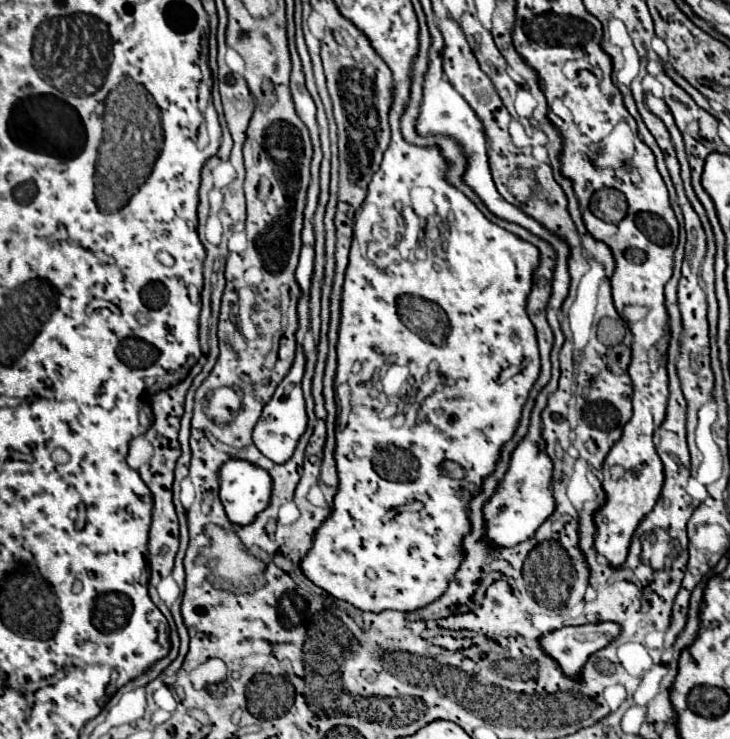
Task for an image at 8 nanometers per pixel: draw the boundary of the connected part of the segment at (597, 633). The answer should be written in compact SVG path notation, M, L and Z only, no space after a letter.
M579 625L579 627L561 627L539 637L539 647L543 653L559 665L565 677L581 681L581 669L587 657L599 651L607 641L613 641L619 635L619 625Z

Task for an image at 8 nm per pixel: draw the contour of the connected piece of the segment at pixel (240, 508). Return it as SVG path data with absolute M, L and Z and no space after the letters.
M231 459L219 471L223 505L231 521L247 525L255 513L263 511L271 496L271 477L267 471L239 459Z

